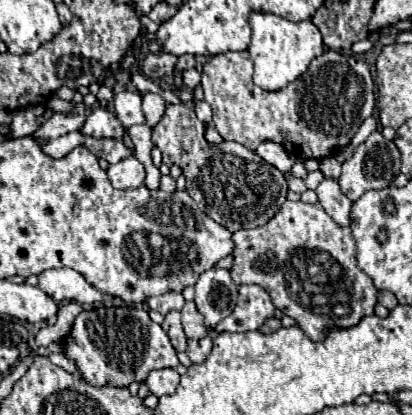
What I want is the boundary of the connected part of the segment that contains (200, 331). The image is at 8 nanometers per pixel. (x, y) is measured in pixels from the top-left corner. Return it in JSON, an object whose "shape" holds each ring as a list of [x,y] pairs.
{"shape":[[[186,302],[182,308],[182,326],[188,338],[204,338],[210,334],[210,330],[204,326],[204,316],[198,312],[194,302]]]}

